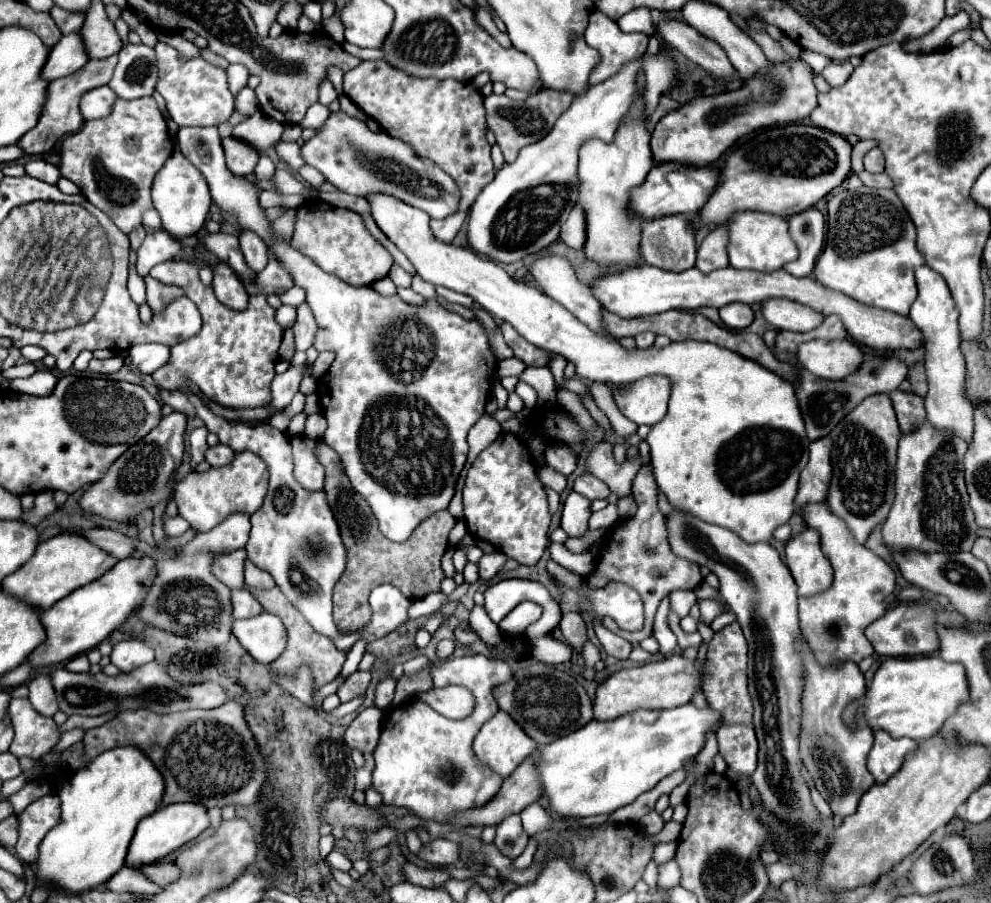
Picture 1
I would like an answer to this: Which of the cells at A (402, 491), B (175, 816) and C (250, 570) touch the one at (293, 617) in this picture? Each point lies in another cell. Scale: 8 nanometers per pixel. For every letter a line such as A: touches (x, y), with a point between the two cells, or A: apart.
A: apart
B: apart
C: touches (259, 587)

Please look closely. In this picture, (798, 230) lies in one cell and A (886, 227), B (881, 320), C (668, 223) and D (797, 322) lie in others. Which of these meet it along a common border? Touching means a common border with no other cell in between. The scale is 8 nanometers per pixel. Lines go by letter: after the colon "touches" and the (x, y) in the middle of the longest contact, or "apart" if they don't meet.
A: touches (815, 262)
B: touches (795, 276)
C: apart
D: apart

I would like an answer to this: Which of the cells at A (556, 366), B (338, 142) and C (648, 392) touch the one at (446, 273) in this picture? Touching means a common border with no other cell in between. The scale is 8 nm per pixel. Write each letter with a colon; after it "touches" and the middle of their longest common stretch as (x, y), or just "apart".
A: touches (558, 354)
B: touches (403, 202)
C: touches (668, 396)

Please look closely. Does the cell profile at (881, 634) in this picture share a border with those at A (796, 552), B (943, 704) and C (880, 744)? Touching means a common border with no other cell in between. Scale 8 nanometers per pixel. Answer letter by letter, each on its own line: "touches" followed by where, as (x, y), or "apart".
A: apart
B: touches (910, 657)
C: apart

